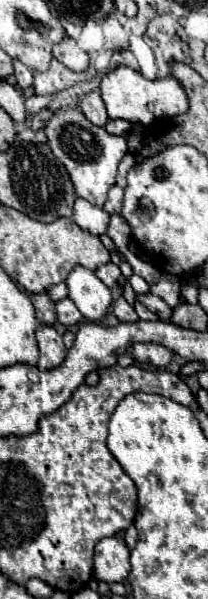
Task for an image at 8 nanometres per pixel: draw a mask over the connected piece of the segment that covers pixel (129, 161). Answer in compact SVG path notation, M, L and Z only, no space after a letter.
M127 153L123 159L121 159L121 165L119 165L119 173L117 173L117 185L125 188L125 177L127 177L127 171L135 165L135 157L133 153Z

